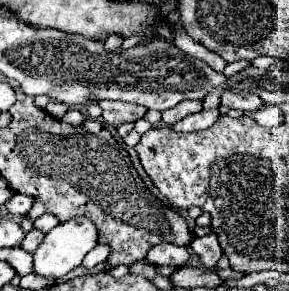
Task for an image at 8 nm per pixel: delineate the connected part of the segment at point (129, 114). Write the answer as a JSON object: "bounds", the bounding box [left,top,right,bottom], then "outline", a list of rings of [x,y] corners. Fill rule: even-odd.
{"bounds":[98,100,148,126],"outline":[[[100,100],[98,102],[102,112],[102,118],[112,124],[112,126],[120,126],[124,122],[136,122],[140,120],[148,110],[144,106],[138,104],[128,104],[128,102],[112,102],[112,100]]]}

